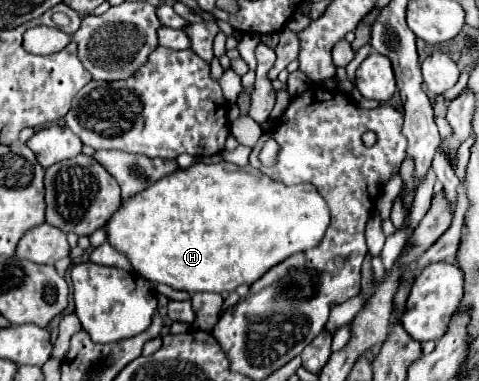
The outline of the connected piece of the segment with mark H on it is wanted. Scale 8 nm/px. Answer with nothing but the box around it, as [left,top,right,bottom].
[105,163,329,293]

